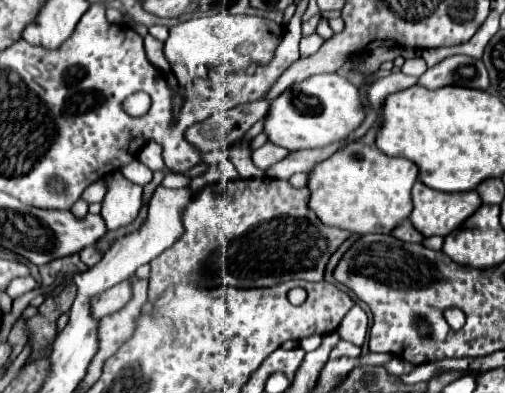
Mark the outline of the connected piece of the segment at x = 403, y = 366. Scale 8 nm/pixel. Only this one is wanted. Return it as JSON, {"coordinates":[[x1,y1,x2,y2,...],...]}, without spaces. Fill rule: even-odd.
{"coordinates":[[394,356,392,358,392,361,389,361,384,366,384,368,386,369,386,371,388,371,388,373,394,374,397,376,410,373,410,371,412,371,412,369,414,369,414,367,415,367,415,365,412,365,412,363,410,363,402,358,396,357,396,356],[396,362,399,362,399,363,396,365]]}

